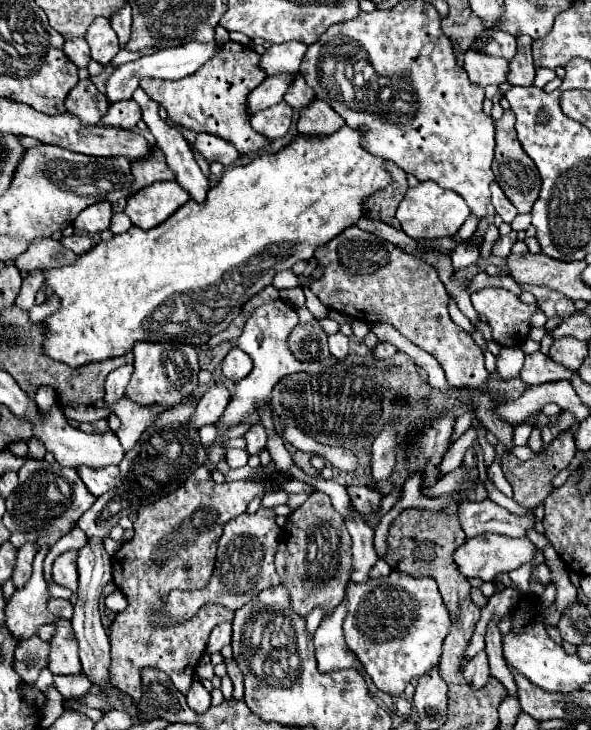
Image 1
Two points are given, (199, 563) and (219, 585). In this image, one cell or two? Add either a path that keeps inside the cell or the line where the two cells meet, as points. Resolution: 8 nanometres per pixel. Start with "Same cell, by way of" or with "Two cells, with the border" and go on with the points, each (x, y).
Two cells, with the border (164, 606), (165, 597), (169, 594), (169, 591), (175, 589), (201, 590), (207, 587), (215, 568), (219, 539), (223, 534), (224, 526), (231, 519)

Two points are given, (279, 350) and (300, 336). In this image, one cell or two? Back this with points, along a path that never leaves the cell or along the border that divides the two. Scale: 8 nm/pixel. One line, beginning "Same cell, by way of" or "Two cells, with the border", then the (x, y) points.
Two cells, with the border (300, 322), (295, 325), (288, 338), (288, 344), (293, 355), (296, 355), (296, 358), (302, 362), (324, 362), (325, 359), (332, 356)

